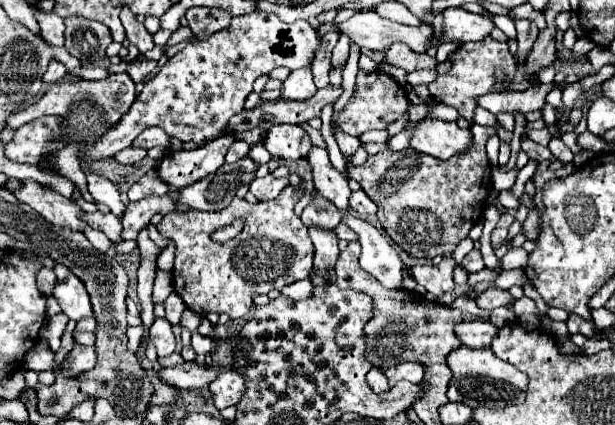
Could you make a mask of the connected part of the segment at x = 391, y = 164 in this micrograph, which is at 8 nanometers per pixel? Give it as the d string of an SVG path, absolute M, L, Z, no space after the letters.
M471 125L471 151L467 155L455 155L455 159L435 159L431 155L423 155L413 149L405 151L383 151L377 155L371 155L365 165L361 167L349 167L349 177L359 181L361 189L367 193L367 197L377 203L377 219L381 227L387 231L387 235L409 255L419 259L433 259L435 255L451 257L453 249L461 239L465 239L471 231L471 227L483 217L483 211L487 207L491 185L491 165L487 161L485 153L485 141L489 135L495 133L495 127L481 127Z

